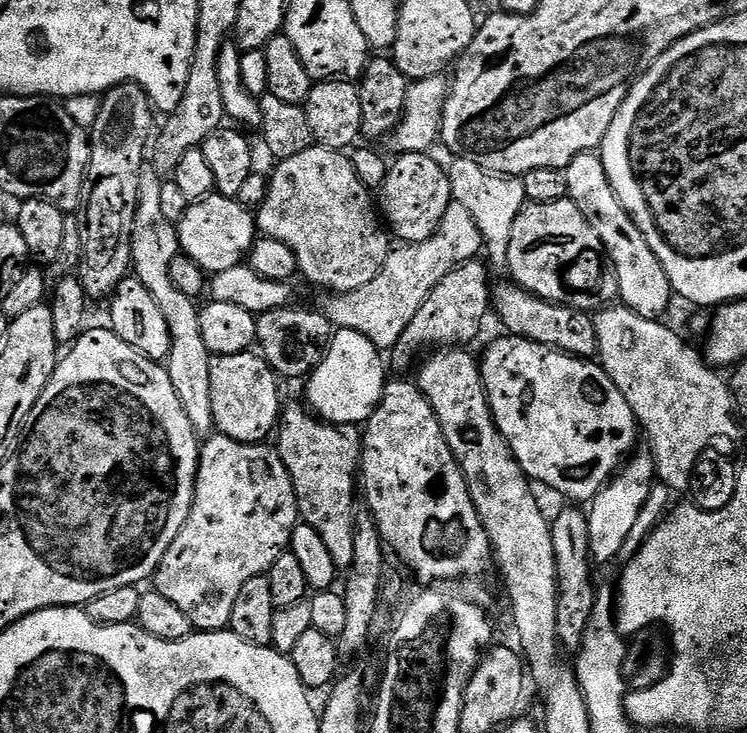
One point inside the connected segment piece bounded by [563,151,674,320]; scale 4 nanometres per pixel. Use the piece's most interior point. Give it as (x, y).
(644, 288)

